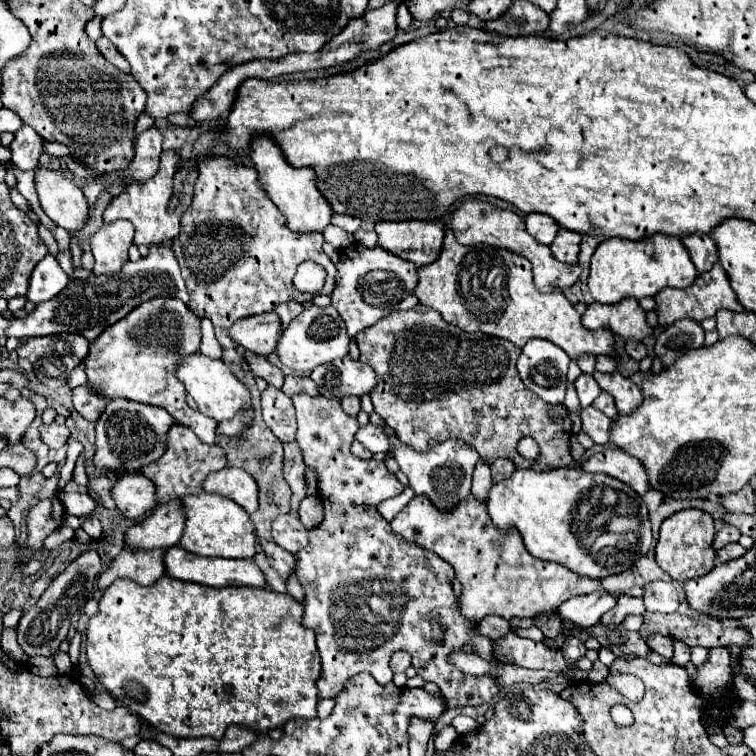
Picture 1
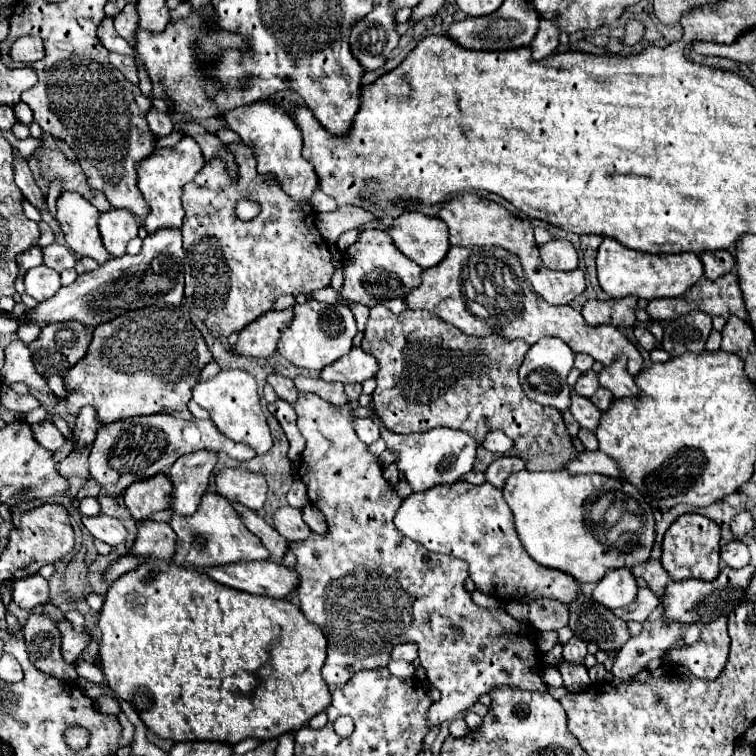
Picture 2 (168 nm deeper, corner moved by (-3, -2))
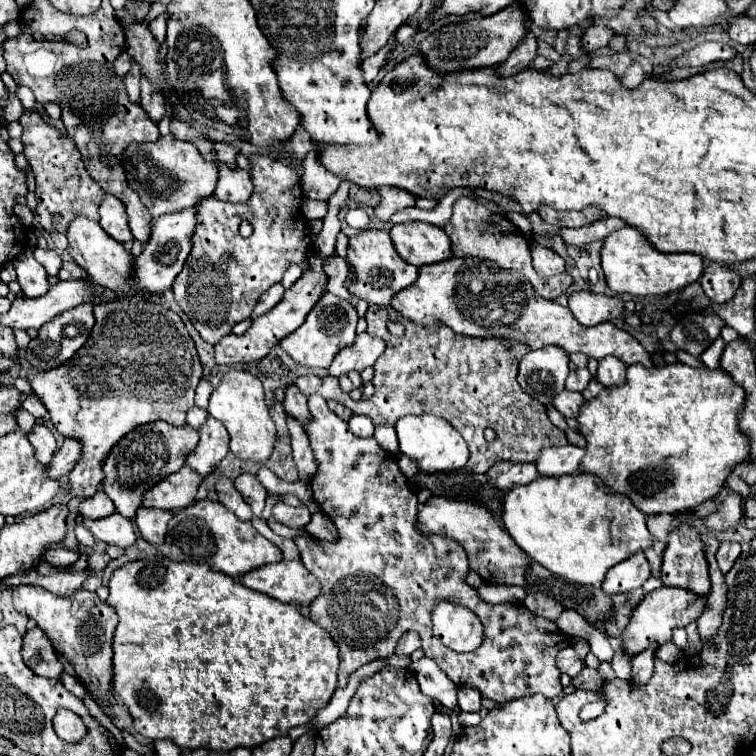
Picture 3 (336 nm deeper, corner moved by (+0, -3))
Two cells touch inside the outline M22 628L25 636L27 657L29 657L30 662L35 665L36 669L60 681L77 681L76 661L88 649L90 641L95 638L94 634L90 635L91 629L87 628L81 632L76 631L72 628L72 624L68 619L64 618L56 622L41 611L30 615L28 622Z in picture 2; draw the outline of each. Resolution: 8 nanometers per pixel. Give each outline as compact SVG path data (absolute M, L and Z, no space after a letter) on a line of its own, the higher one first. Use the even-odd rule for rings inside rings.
M41 611L30 615L28 622L22 626L25 636L25 646L27 650L27 657L29 657L32 665L36 669L51 675L52 677L65 682L76 682L78 674L76 672L76 663L68 663L65 661L61 652L62 636L59 629L56 628L57 622L51 619L47 614Z
M68 619L57 621L56 628L59 629L62 636L61 652L68 663L76 663L77 659L88 649L90 641L95 635L90 635L91 629L85 631L76 631Z

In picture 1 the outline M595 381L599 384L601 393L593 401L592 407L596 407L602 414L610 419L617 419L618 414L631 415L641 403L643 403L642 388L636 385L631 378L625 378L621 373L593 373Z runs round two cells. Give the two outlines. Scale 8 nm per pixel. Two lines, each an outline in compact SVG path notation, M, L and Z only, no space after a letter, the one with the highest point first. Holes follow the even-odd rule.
M595 371L593 377L602 391L613 396L618 414L631 415L643 403L642 388L636 385L634 380L625 378L618 371L613 373Z
M601 390L597 399L593 401L592 407L596 407L598 411L602 411L602 414L607 415L612 420L617 419L617 408L613 396L610 393Z

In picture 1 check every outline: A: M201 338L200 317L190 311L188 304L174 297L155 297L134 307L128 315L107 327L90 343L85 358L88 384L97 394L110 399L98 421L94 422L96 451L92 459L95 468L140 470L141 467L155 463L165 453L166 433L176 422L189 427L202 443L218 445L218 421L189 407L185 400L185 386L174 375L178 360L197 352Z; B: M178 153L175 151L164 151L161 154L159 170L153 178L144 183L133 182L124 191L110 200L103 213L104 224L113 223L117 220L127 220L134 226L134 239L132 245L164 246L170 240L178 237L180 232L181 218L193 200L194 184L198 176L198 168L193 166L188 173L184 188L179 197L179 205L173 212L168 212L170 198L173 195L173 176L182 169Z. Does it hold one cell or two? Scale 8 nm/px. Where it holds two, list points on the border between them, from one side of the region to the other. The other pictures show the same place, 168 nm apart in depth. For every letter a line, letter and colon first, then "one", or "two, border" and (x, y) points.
A: two, border (110, 400), (121, 397), (160, 406), (176, 421)
B: one

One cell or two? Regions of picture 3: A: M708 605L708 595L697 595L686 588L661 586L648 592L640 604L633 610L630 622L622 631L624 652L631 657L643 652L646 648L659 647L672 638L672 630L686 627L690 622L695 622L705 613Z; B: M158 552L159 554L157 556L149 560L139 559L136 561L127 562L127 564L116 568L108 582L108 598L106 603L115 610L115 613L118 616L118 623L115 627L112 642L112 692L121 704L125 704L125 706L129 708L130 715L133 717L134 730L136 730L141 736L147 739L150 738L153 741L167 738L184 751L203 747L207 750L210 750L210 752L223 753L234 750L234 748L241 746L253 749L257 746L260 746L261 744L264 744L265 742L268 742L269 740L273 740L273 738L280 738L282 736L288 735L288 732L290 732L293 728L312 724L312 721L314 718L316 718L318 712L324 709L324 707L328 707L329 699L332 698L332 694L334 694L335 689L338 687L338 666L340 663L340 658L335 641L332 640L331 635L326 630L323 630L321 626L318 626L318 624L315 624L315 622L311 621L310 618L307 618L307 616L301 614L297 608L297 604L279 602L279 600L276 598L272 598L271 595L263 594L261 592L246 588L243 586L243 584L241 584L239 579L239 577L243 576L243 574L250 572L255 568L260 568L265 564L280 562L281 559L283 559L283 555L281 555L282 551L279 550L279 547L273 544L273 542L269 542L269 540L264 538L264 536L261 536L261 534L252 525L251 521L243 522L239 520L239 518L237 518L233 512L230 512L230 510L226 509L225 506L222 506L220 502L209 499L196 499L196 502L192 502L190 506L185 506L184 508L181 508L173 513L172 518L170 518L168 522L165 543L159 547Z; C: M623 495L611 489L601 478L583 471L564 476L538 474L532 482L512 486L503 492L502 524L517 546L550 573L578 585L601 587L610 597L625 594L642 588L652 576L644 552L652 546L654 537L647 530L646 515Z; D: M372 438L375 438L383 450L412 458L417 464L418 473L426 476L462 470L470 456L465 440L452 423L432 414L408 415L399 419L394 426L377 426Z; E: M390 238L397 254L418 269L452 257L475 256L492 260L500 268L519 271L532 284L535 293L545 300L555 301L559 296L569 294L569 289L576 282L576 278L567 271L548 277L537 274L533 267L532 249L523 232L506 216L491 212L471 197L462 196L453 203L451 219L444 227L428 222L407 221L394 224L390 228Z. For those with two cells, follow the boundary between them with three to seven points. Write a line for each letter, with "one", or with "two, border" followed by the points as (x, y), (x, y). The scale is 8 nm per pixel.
A: one
B: two, border (159, 553), (175, 561), (205, 563), (214, 571), (221, 571), (238, 578)
C: two, border (643, 552), (639, 550), (614, 565), (605, 574), (600, 584), (601, 586)
D: two, border (394, 426), (397, 440), (398, 453)
E: two, border (443, 227), (442, 229), (450, 241), (452, 256)

